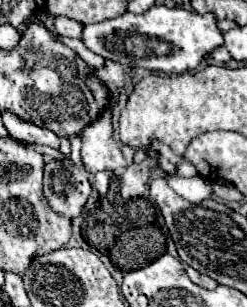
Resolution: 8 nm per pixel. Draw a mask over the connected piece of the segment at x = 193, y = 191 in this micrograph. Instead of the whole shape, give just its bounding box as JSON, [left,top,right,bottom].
[167,176,213,204]

